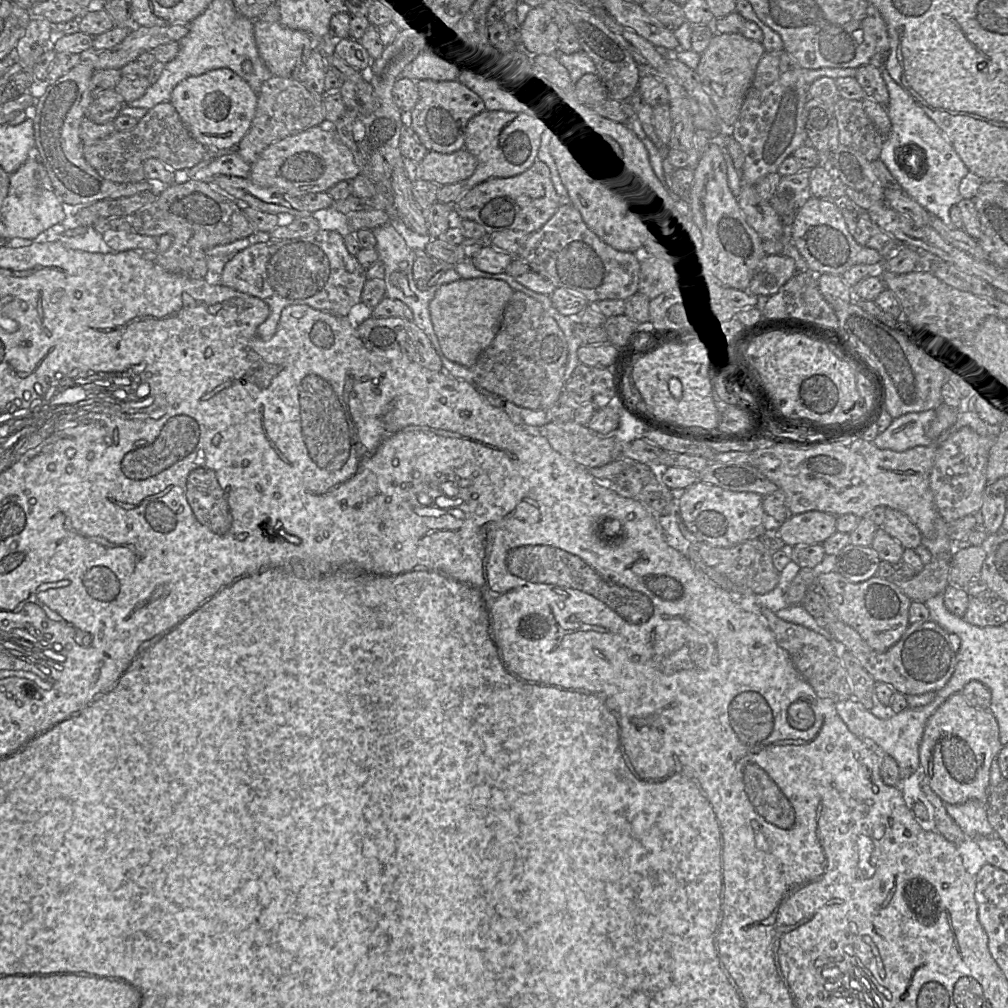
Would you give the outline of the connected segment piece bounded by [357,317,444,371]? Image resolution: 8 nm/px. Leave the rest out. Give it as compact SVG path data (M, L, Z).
M370 317L357 329L369 349L399 351L431 371L444 371L430 339L413 321L400 317Z

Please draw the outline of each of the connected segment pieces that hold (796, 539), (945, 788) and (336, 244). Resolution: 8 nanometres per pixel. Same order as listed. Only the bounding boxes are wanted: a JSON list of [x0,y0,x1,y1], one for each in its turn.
[[776,511,837,546],[919,692,1002,804],[220,230,367,341]]

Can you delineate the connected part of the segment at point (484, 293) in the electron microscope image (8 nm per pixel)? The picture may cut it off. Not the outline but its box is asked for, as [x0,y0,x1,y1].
[429,278,513,368]

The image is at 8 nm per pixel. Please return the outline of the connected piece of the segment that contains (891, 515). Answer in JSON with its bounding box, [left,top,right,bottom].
[882,508,922,549]

